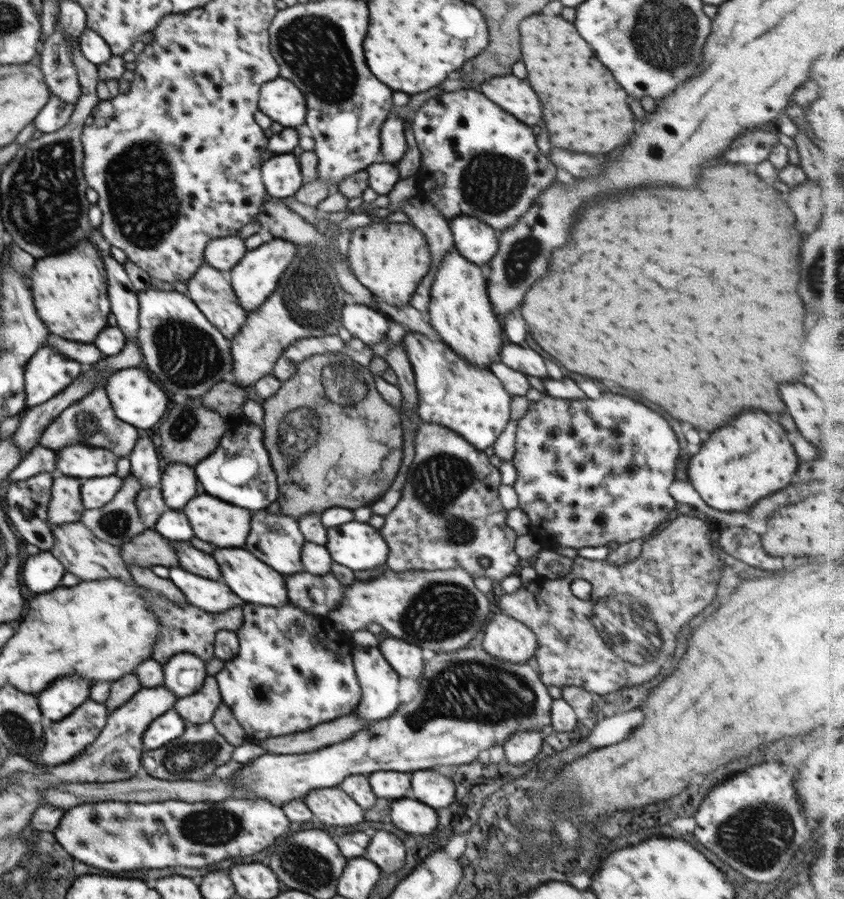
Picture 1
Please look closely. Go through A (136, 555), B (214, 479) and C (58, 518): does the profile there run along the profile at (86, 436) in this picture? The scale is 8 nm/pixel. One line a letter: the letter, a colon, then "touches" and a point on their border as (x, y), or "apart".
A: apart
B: apart
C: apart

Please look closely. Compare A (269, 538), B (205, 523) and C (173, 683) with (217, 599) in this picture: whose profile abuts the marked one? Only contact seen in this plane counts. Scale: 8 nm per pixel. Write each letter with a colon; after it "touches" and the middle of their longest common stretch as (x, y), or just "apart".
A: apart
B: apart
C: apart

